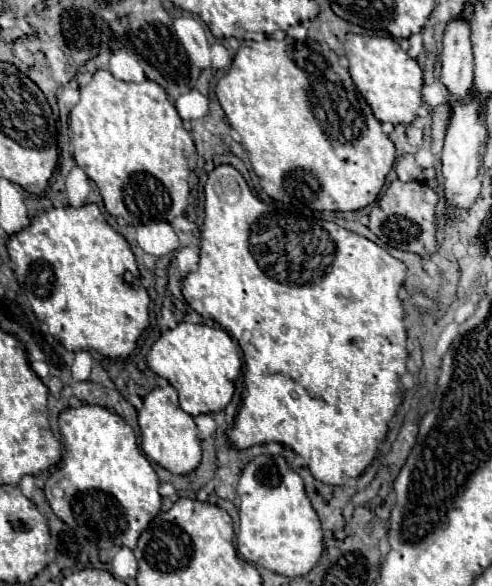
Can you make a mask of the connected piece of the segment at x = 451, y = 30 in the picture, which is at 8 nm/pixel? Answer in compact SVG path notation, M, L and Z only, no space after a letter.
M451 19L443 33L443 53L441 53L443 69L441 81L449 89L453 103L457 103L471 89L471 67L473 67L473 51L471 51L471 27L467 19Z

